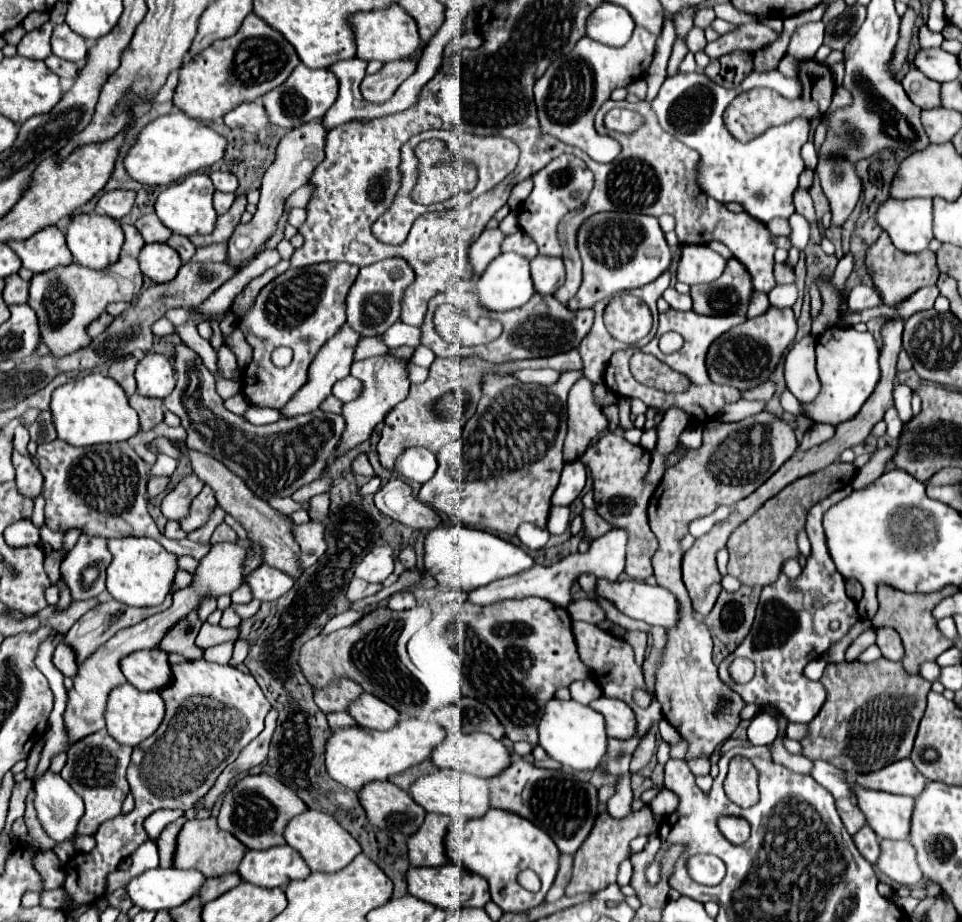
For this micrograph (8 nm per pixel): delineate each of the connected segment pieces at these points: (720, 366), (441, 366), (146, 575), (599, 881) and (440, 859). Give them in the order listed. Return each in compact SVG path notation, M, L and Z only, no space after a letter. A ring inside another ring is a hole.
M770 306L766 314L754 320L746 320L746 324L732 328L730 332L726 332L726 336L720 336L710 346L710 352L706 358L708 374L714 382L734 386L738 390L756 388L764 384L770 378L770 374L776 370L784 352L792 344L794 336L796 336L796 318L792 308L780 310Z
M562 352L548 358L532 360L514 360L506 364L486 364L478 358L436 358L430 366L430 376L422 384L412 384L404 402L396 404L392 412L384 418L382 438L378 442L378 456L382 466L394 470L394 460L398 454L410 446L426 446L432 452L438 452L444 444L458 440L466 420L476 412L476 404L482 396L482 376L484 374L510 374L522 368L552 368L558 372L582 370L580 352ZM464 392L464 394L462 394Z
M118 538L108 540L112 564L108 566L108 594L128 606L158 606L170 594L178 570L178 558L166 552L152 538Z
M644 806L638 812L632 812L626 820L614 820L606 810L602 810L602 816L598 816L598 824L594 824L594 832L590 832L586 844L582 844L582 848L578 848L578 852L574 854L574 870L572 880L566 886L566 896L576 896L582 892L592 894L616 882L620 862L630 858L630 842L636 836L650 834L652 828L654 828L654 816L648 806Z
M426 814L420 830L408 838L408 860L412 868L442 866L448 862L444 850L444 836L448 832L448 824L448 816Z

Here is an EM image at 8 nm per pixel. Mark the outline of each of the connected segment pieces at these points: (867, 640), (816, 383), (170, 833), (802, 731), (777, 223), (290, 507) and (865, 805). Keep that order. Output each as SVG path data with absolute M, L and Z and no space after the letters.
M872 627L864 631L848 646L848 650L846 650L846 661L854 662L854 660L857 660L858 656L866 650L866 648L875 643L875 640L876 634Z
M806 336L792 346L784 360L784 374L788 390L804 404L816 400L820 394L820 380L816 374L816 354L814 338Z
M184 816L178 818L178 820L174 820L172 824L168 824L162 830L160 838L156 840L158 852L160 852L160 866L166 866L166 868L174 866L174 852L176 852L176 844L178 844L178 834L180 834L184 822L186 822Z
M790 724L786 728L786 735L789 739L800 741L808 733L807 724Z
M774 218L774 220L770 220L766 226L768 226L770 232L776 234L776 236L788 236L788 234L790 234L790 224L788 224L788 220L784 220L784 218Z
M274 496L274 498L270 498L270 500L268 500L268 503L273 508L276 508L286 515L291 515L292 512L300 509L308 510L308 504L304 504L304 506L302 506L302 504L292 500L291 497L280 498L280 496Z
M858 788L856 804L864 812L868 826L880 838L910 840L914 798Z

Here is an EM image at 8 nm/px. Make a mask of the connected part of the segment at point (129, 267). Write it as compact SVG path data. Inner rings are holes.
M122 224L122 228L126 234L126 242L122 246L122 256L120 256L118 264L112 264L110 268L106 268L102 272L84 270L82 266L72 264L66 268L54 268L50 272L32 276L28 306L34 308L34 312L38 316L40 338L50 348L52 356L68 356L72 352L78 352L80 348L90 346L92 338L88 336L86 328L102 312L106 312L106 306L112 302L132 300L136 294L140 294L142 272L138 266L138 254L146 242L142 240L140 232L134 226Z

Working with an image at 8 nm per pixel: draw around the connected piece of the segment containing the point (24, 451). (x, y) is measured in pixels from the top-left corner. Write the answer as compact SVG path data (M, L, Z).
M18 424L16 430L14 430L14 450L18 450L22 456L28 456L28 458L34 460L34 464L36 464L36 458L34 458L34 456L28 452L28 448L26 448L28 440L30 440L28 430L26 430L22 424Z

